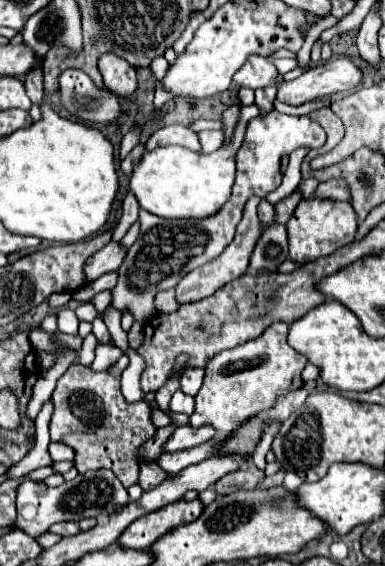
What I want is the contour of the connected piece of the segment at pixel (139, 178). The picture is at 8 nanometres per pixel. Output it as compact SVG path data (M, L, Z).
M267 85L255 91L255 103L251 107L241 107L241 119L235 129L235 135L227 147L217 149L215 153L203 155L189 151L185 147L167 145L157 147L153 151L145 151L141 159L133 165L133 173L129 179L129 189L137 197L139 205L165 219L187 219L187 217L207 217L213 215L221 205L229 199L231 185L235 181L235 151L241 145L245 123L263 111L273 111L275 101L275 85Z

